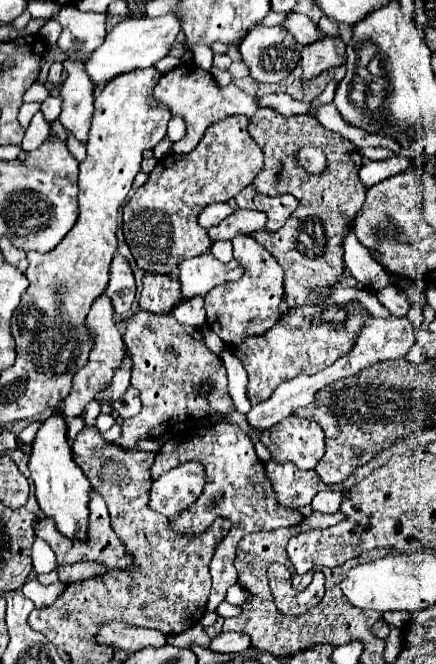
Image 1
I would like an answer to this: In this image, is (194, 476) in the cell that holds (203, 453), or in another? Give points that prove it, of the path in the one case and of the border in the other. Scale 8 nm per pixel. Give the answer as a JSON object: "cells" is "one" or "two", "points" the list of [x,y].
{"cells":"two","points":[[167,473],[169,470],[177,469],[184,463],[199,463],[204,466],[206,470],[206,484],[201,495],[191,504]]}

